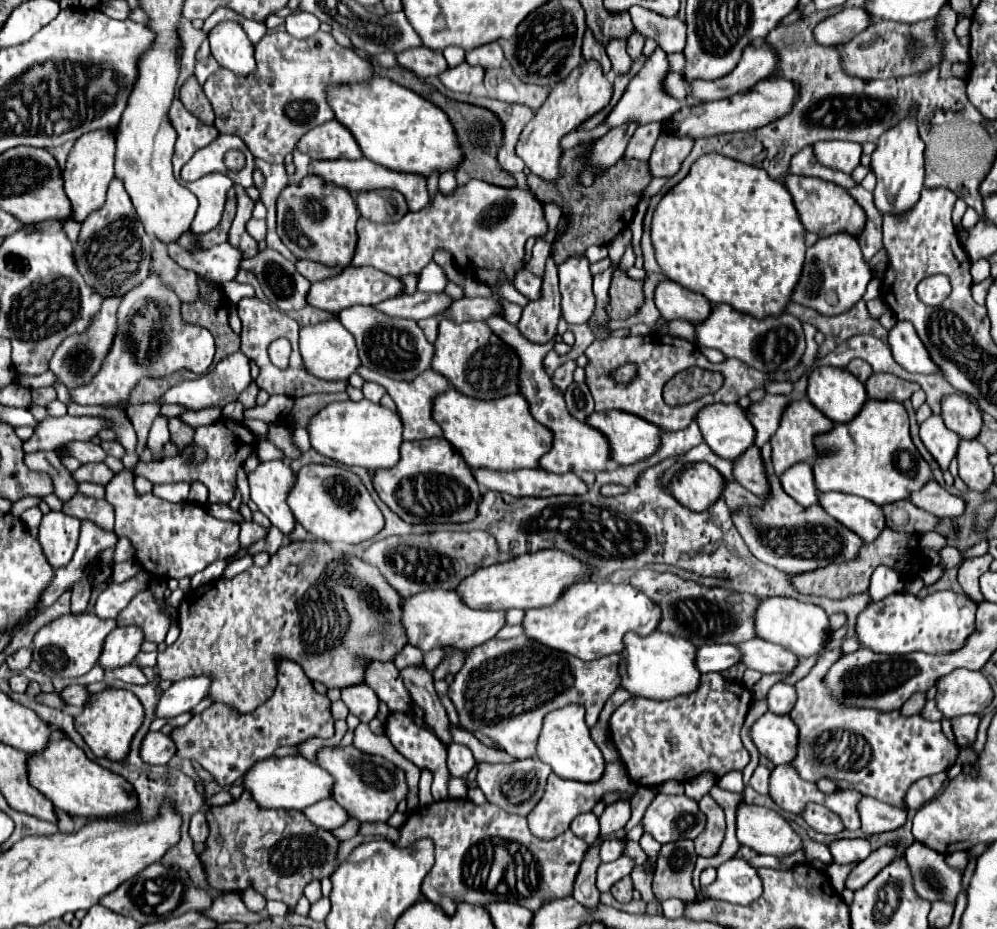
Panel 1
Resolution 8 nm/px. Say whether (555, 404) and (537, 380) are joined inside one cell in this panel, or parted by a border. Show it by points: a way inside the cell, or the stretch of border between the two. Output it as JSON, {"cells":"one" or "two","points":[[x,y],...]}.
{"cells":"one","points":[[545,392]]}

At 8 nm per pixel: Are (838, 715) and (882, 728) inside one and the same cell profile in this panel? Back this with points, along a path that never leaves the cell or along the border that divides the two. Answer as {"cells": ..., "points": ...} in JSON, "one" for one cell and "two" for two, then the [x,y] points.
{"cells":"one","points":[[859,724]]}

